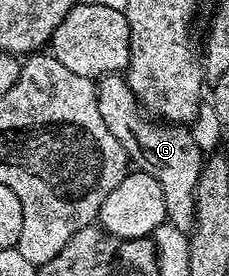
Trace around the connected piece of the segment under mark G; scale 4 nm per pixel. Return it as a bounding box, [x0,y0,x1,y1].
[95,73,205,232]

